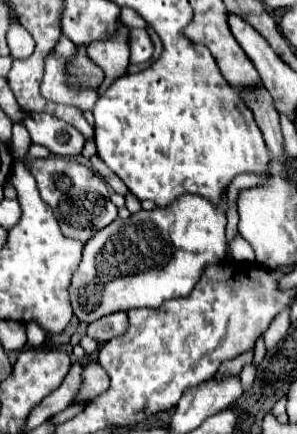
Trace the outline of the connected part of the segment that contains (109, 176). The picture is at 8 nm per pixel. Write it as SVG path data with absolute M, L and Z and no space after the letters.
M98 155L90 159L93 170L118 194L125 196L129 190L123 181L100 159Z

